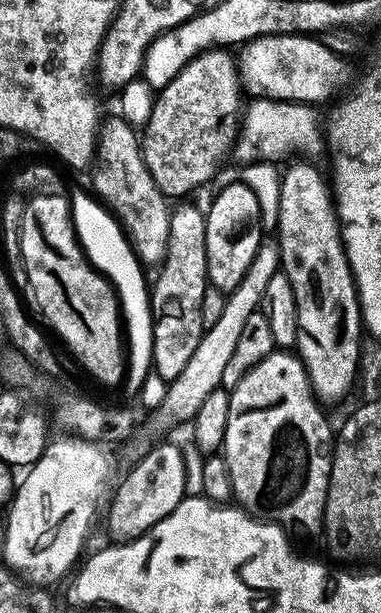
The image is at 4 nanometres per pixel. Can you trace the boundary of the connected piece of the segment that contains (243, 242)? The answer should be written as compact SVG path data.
M240 180L227 184L212 197L213 203L205 210L208 285L228 292L239 286L239 280L243 280L251 260L255 258L255 252L261 247L263 231L259 201L251 188Z

